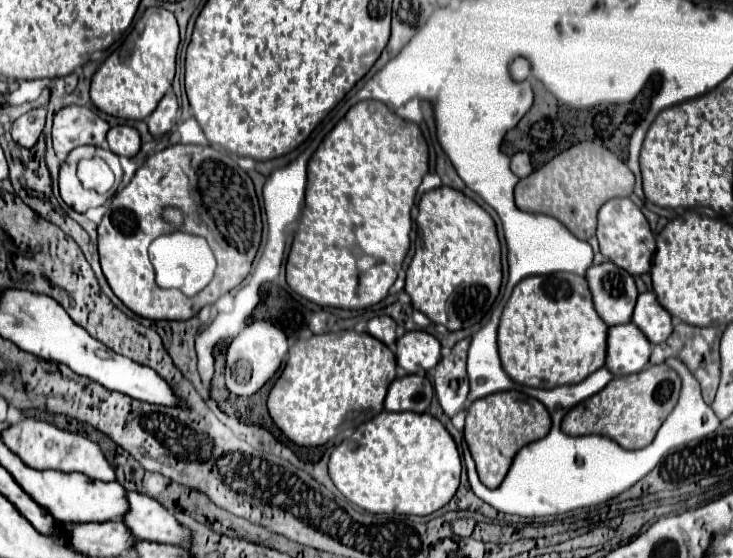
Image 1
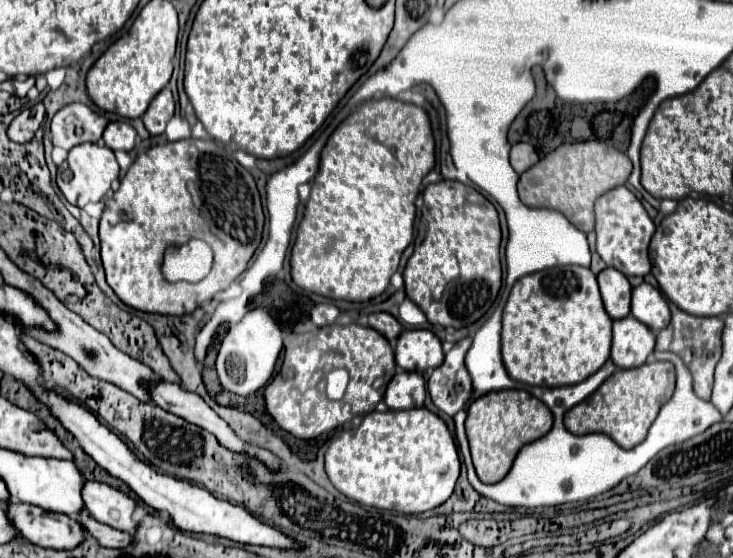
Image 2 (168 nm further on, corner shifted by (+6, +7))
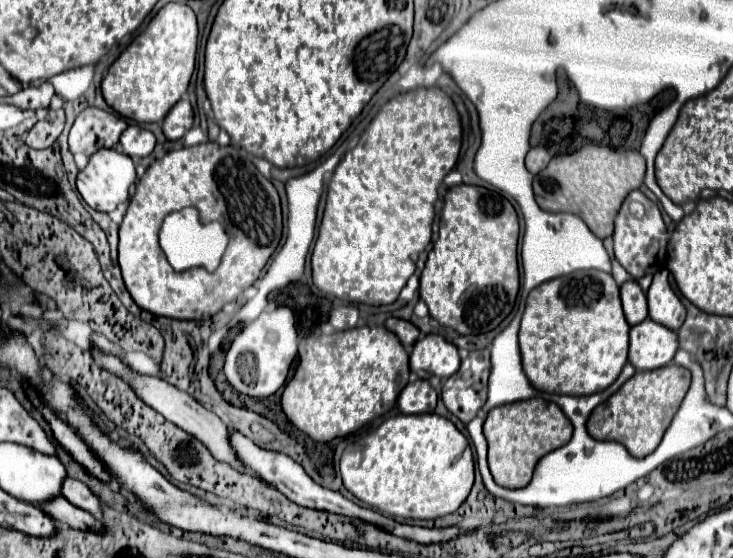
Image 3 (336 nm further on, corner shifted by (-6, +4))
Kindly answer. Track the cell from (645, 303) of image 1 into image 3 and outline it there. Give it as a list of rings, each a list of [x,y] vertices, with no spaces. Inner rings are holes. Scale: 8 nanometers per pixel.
[[[666,270],[654,274],[652,286],[646,296],[648,296],[648,310],[650,310],[648,316],[658,324],[676,332],[686,318],[686,308],[670,288]]]

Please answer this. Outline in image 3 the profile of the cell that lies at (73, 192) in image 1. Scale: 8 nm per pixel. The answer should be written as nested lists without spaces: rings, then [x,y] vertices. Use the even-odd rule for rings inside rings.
[[[102,148],[94,152],[88,160],[88,166],[78,172],[76,188],[90,208],[98,212],[112,212],[118,204],[128,200],[128,188],[134,184],[134,180],[136,180],[136,170],[130,156],[114,148]]]

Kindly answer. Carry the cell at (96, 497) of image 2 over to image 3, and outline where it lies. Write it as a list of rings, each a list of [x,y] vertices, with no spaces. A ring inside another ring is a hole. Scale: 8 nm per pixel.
[[[68,478],[64,482],[64,498],[68,498],[74,506],[94,514],[96,518],[104,514],[104,502],[80,480],[74,480],[74,478]]]

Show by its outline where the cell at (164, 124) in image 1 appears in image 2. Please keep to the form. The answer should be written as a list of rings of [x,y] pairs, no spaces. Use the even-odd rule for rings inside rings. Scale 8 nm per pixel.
[[[166,87],[154,97],[154,101],[150,103],[142,121],[144,121],[146,129],[150,131],[150,135],[162,135],[166,129],[166,123],[172,119],[172,115],[174,115],[174,99],[172,99],[172,91]]]

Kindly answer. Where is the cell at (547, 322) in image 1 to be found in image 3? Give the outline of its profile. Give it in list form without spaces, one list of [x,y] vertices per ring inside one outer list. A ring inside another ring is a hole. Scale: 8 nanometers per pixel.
[[[580,270],[556,280],[548,280],[536,286],[526,300],[520,326],[520,354],[522,368],[532,386],[540,392],[586,396],[608,388],[622,372],[628,356],[628,330],[630,324],[624,318],[618,284],[608,272]]]

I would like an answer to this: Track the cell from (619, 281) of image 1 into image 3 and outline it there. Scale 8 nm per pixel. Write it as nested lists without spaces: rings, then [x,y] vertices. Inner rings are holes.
[[[628,280],[620,286],[620,298],[624,306],[624,316],[630,326],[640,324],[644,318],[648,318],[648,306],[646,306],[646,294],[638,286],[638,282]]]

